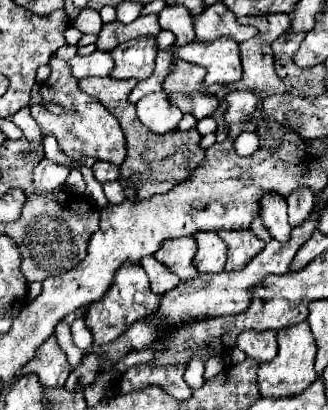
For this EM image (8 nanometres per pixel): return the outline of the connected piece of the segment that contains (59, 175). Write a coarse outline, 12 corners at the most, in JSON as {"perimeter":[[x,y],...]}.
{"perimeter":[[42,158],[34,168],[38,192],[64,186],[70,166]]}

